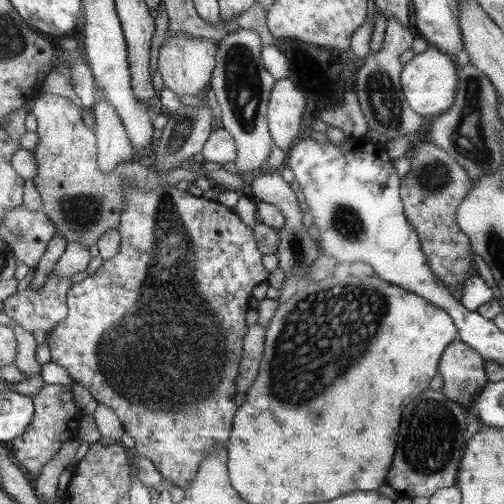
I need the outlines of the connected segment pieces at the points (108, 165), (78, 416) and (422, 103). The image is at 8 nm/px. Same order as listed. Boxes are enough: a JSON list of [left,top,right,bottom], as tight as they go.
[[93,98,134,172],[13,385,85,479],[401,46,459,117]]

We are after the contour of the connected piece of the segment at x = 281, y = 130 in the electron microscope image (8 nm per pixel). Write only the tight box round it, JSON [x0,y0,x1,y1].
[267,77,306,154]

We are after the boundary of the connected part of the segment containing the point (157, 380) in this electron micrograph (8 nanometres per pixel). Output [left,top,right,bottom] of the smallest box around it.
[49,184,270,490]

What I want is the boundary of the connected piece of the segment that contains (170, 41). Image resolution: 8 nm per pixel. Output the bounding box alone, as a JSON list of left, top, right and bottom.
[158,31,217,96]

